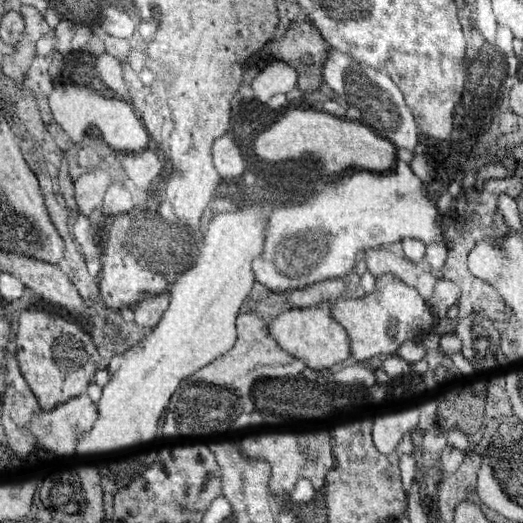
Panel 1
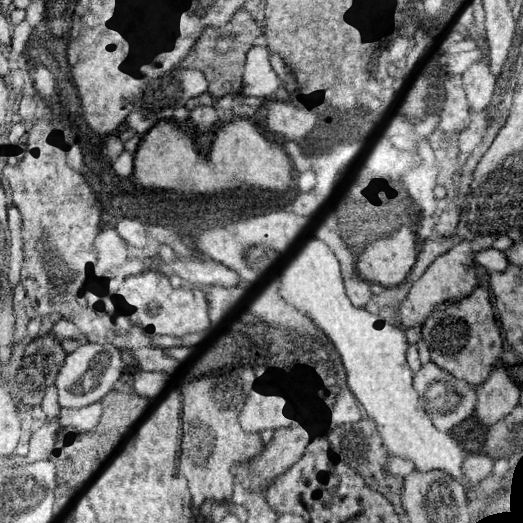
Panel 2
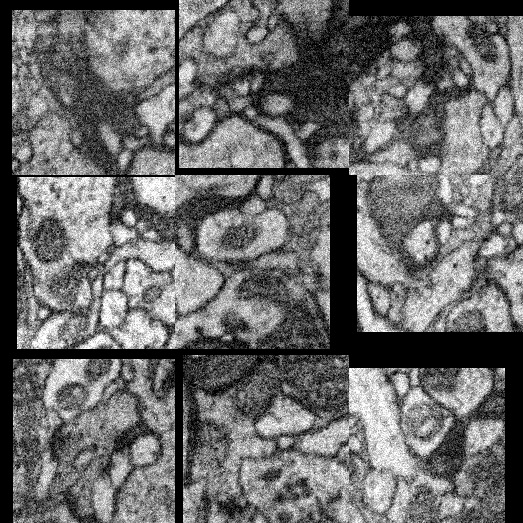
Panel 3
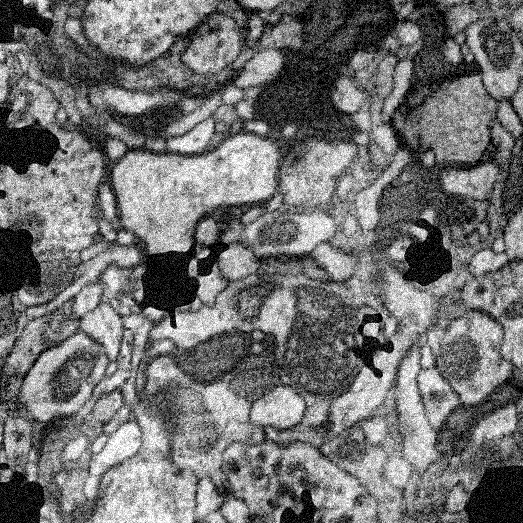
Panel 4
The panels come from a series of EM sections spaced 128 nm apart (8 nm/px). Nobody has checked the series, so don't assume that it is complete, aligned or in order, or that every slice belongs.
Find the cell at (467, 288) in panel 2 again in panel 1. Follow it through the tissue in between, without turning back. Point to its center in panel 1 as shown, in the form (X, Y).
(48, 283)

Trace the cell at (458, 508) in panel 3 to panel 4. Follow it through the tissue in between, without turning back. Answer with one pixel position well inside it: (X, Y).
(457, 502)

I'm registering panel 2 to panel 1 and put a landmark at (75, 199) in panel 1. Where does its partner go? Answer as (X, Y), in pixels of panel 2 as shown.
(435, 178)

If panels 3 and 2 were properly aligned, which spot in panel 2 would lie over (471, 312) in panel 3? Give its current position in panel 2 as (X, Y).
(454, 321)

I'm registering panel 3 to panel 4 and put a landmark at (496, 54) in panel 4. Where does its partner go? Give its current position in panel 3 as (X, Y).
(496, 70)

